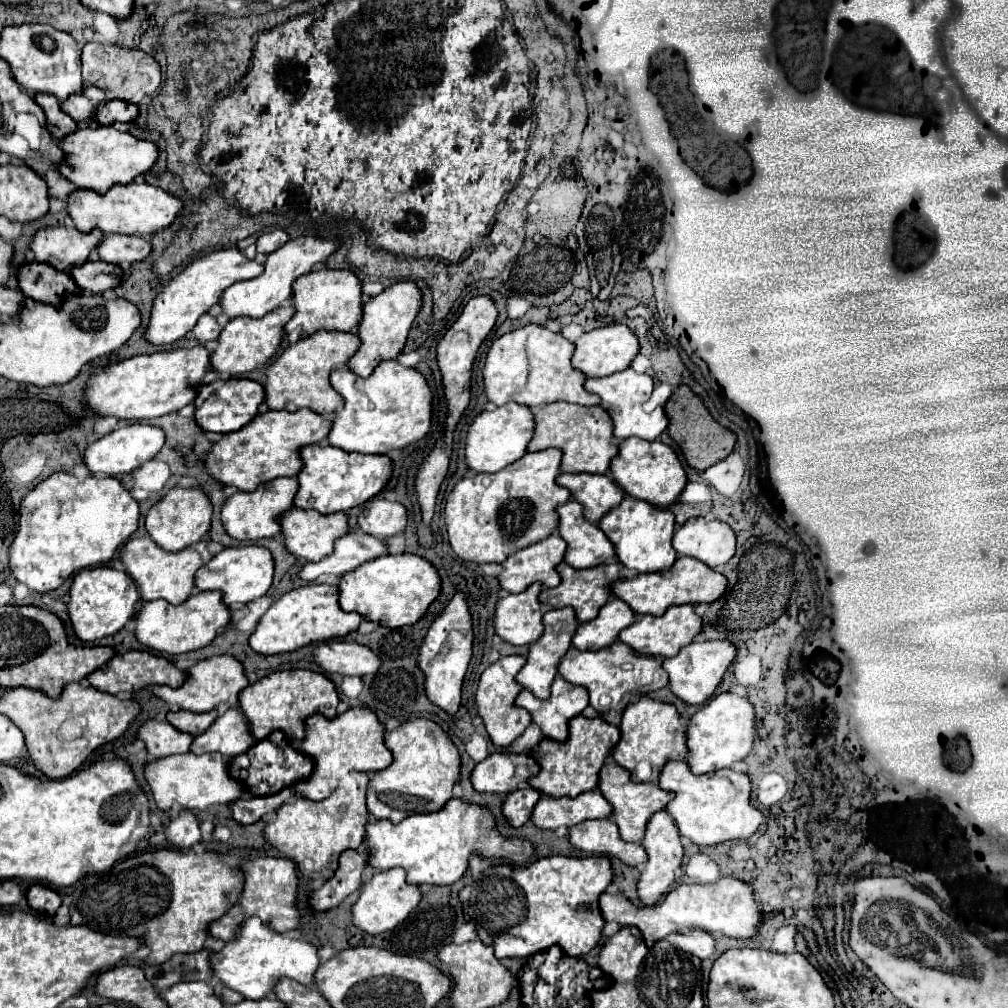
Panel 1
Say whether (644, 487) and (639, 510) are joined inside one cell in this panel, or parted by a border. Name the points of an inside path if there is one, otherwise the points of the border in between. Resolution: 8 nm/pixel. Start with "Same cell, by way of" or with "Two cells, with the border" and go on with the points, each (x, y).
Two cells, with the border (627, 496), (632, 496), (635, 499), (647, 501), (648, 503), (656, 505), (656, 507), (659, 508), (669, 508)

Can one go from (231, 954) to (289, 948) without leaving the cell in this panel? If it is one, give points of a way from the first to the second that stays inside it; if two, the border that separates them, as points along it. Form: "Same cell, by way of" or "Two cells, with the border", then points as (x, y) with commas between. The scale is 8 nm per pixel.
Same cell, by way of (237, 958)

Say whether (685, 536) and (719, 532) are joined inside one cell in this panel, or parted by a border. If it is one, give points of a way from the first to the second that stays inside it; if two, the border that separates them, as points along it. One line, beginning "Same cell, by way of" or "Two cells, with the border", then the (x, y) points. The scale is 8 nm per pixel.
Same cell, by way of (685, 534)

